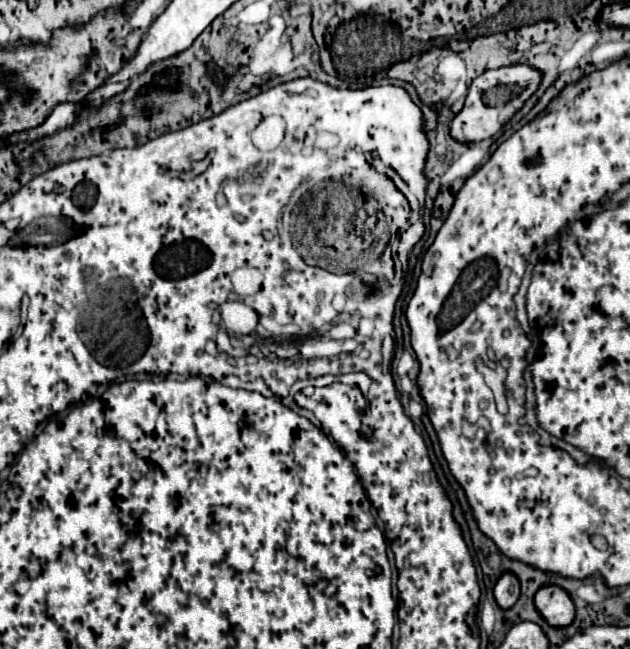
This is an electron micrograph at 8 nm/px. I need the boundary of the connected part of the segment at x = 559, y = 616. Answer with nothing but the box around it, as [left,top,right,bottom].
[534,585,574,627]

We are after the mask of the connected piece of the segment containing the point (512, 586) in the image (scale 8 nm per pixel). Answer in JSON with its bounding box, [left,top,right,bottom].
[494,573,520,609]

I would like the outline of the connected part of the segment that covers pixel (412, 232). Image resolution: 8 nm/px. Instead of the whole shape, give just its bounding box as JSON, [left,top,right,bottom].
[397,220,425,273]

